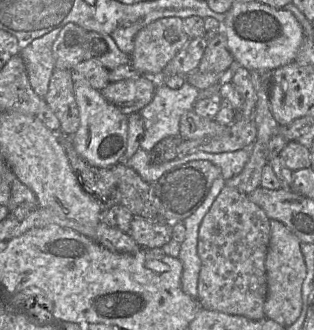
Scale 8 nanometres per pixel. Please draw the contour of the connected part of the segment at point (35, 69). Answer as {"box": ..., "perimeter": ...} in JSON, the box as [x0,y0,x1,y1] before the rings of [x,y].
{"box":[19,28,60,98],"perimeter":[[[56,28],[34,39],[19,53],[24,61],[30,85],[41,98],[47,94],[50,78],[55,69],[52,47],[60,30]]]}

